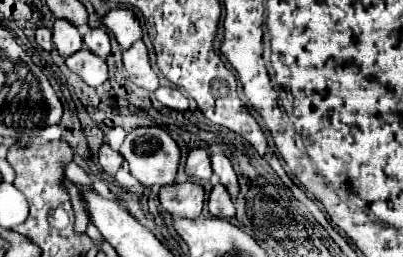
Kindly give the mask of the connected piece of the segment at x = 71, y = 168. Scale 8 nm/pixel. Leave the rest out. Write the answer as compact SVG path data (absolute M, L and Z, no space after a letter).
M71 162L67 166L67 178L71 178L71 182L75 182L77 186L85 188L85 190L93 190L93 182L91 178L85 174L85 170L81 166L77 166L75 162Z

